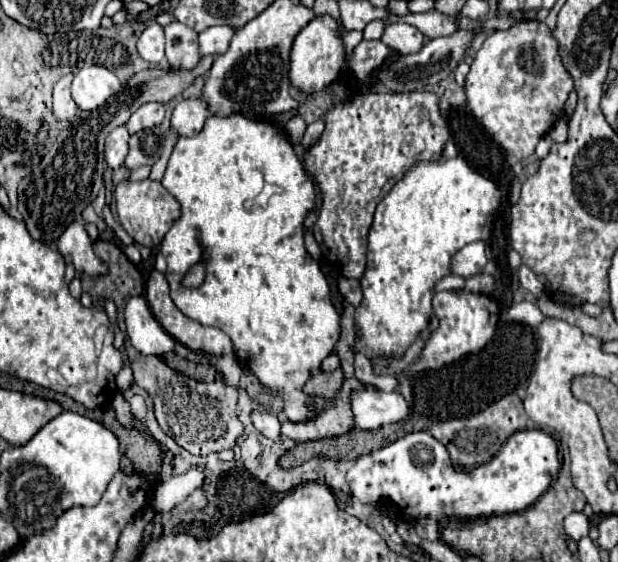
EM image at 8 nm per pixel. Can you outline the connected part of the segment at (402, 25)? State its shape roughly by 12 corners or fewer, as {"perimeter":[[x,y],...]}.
{"perimeter":[[406,22],[386,24],[380,40],[398,54],[414,54],[424,36]]}

